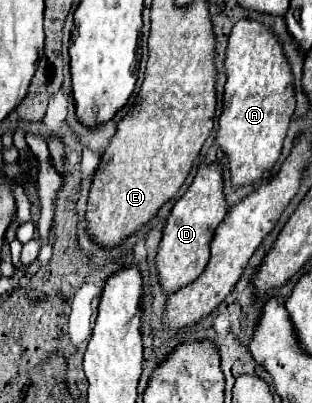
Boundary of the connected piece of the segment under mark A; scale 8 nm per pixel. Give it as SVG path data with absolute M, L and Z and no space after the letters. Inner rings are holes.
M240 20L232 28L226 48L224 70L224 100L214 144L228 158L232 188L240 188L262 182L280 158L288 122L296 106L292 90L292 72L282 54L282 46L270 34L270 30L250 20Z

